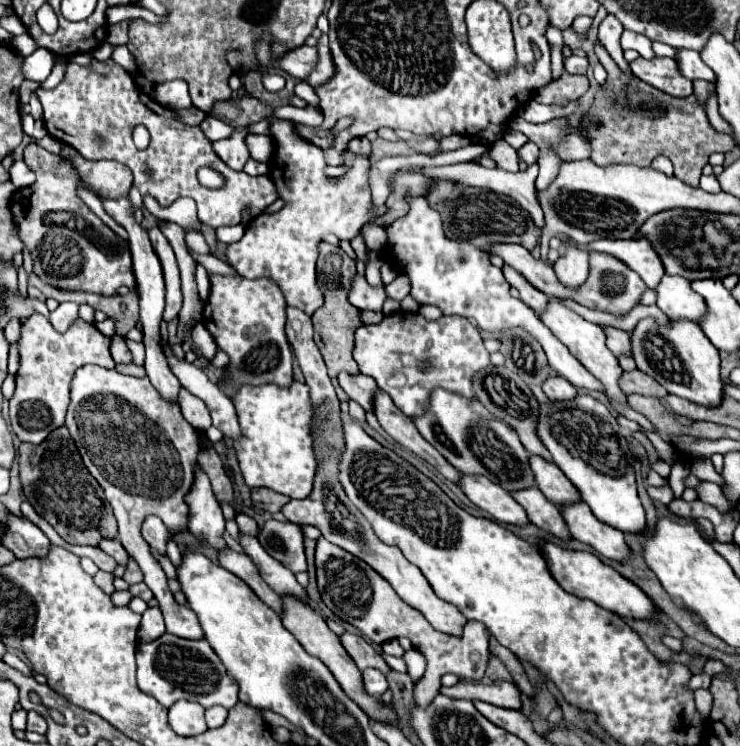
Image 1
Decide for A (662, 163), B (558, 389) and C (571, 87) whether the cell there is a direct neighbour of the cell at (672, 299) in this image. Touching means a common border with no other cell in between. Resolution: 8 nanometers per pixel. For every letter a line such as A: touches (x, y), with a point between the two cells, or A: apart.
A: apart
B: apart
C: apart

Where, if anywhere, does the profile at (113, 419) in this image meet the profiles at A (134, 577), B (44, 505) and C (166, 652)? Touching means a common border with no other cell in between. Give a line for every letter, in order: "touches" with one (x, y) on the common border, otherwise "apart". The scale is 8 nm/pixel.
A: touches (138, 567)
B: touches (94, 478)
C: touches (182, 637)

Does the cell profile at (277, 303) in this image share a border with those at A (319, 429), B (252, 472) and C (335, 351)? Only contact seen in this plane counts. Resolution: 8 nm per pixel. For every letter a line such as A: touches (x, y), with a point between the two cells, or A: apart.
A: touches (286, 335)
B: touches (262, 384)
C: apart

